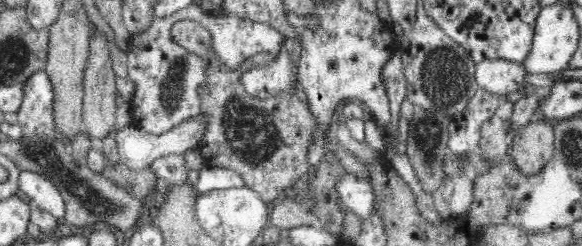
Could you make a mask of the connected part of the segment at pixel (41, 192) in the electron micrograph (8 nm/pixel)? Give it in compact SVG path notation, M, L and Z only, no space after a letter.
M20 170L19 189L30 197L32 206L47 210L56 218L62 217L62 195L48 176L33 170Z

